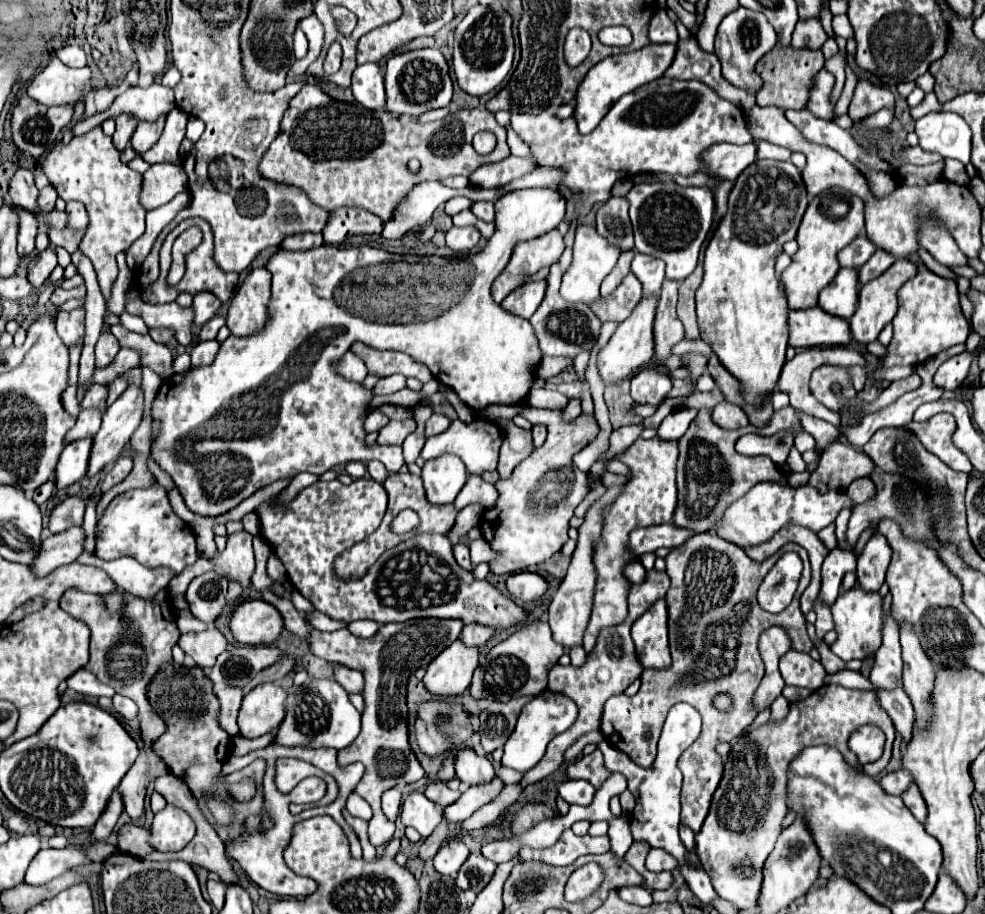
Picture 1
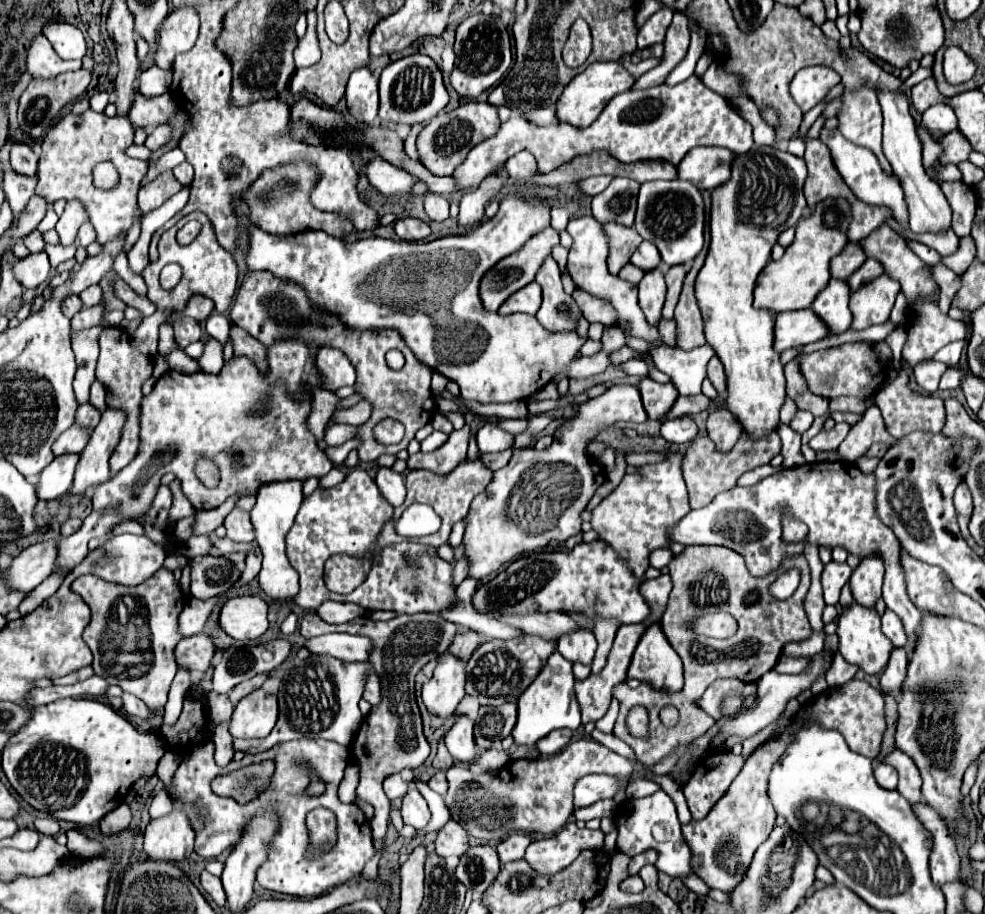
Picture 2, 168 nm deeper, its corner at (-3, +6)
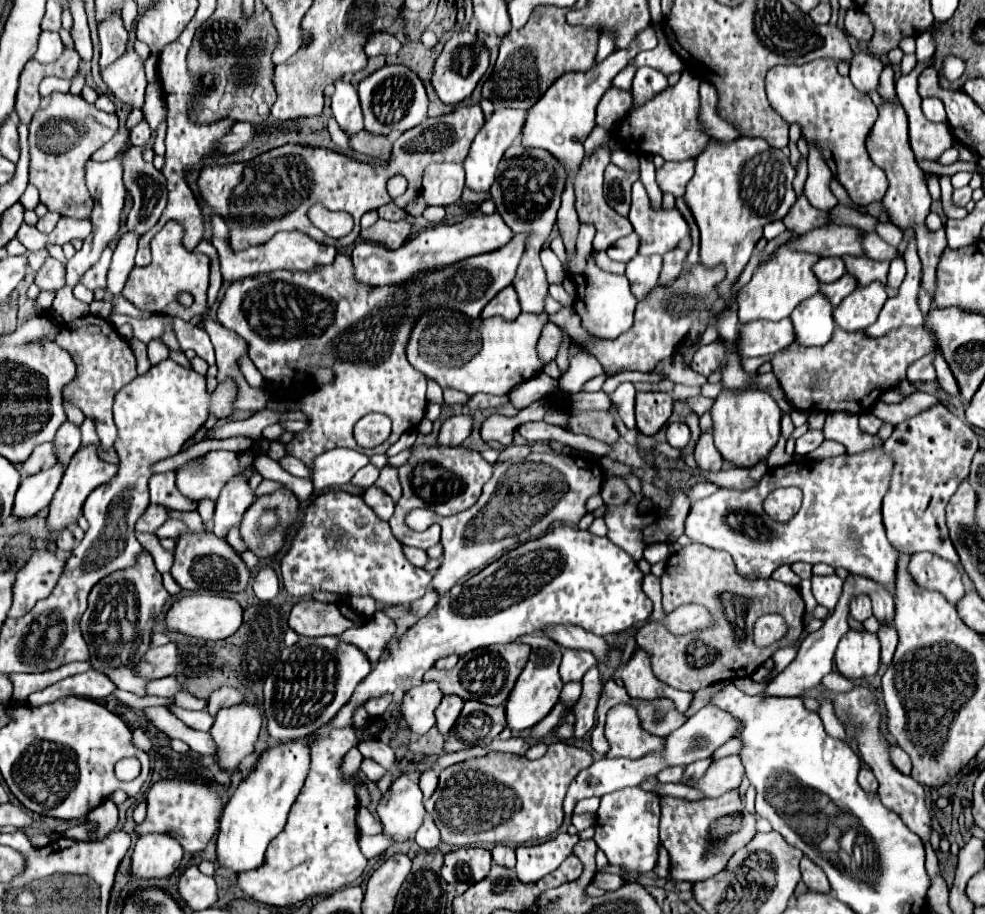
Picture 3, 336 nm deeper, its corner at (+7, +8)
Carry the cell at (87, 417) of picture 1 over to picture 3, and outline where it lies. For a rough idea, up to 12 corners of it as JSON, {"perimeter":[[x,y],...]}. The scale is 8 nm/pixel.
{"perimeter":[[42,443],[24,461],[22,473],[34,475],[56,463],[52,443]]}

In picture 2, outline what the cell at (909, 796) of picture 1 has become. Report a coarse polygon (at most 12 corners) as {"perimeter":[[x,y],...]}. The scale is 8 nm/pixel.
{"perimeter":[[894,749],[886,763],[900,775],[898,791],[910,805],[920,803],[922,779],[906,753]]}

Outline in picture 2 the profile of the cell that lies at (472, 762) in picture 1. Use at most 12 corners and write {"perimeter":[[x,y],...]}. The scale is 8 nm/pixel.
{"perimeter":[[456,717],[444,741],[456,763],[472,765],[480,751],[474,723]]}

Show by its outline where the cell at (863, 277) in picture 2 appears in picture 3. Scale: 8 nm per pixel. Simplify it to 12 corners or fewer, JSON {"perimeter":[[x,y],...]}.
{"perimeter":[[856,279],[820,285],[822,295],[836,307],[854,289]]}

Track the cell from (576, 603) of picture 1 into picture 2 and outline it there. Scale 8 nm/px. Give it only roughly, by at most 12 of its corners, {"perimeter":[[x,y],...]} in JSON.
{"perimeter":[[578,627],[558,639],[558,653],[590,665],[596,637]]}

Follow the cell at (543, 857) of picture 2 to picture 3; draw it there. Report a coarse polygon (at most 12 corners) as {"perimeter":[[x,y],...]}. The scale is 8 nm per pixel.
{"perimeter":[[578,835],[516,847],[516,875],[536,883],[572,853]]}

